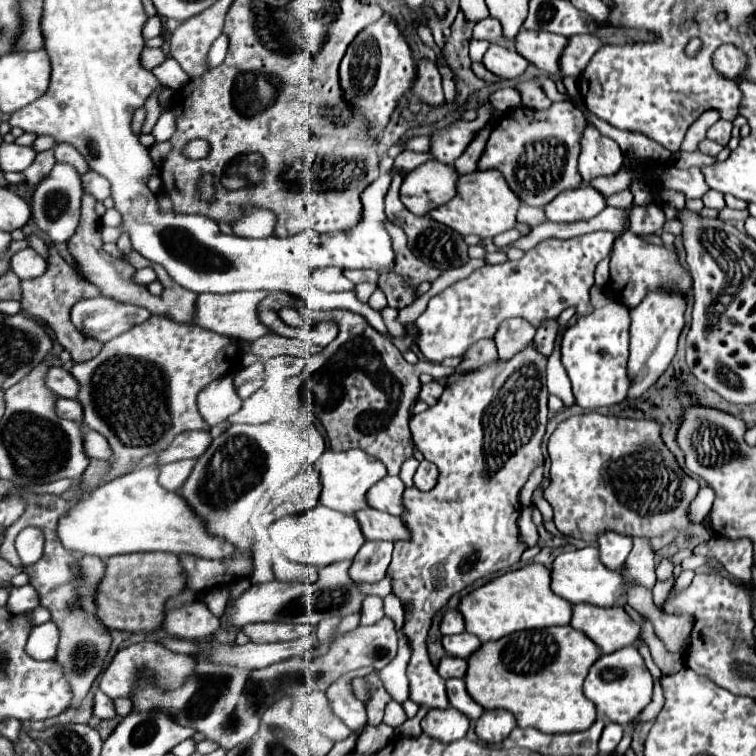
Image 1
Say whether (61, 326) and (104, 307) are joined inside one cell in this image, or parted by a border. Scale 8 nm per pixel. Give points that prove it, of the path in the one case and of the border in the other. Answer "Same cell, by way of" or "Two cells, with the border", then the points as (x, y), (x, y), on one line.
Two cells, with the border (101, 295), (95, 298), (81, 299), (79, 302), (76, 302), (71, 309), (71, 321), (79, 331), (82, 331), (85, 335), (94, 336), (103, 345)

